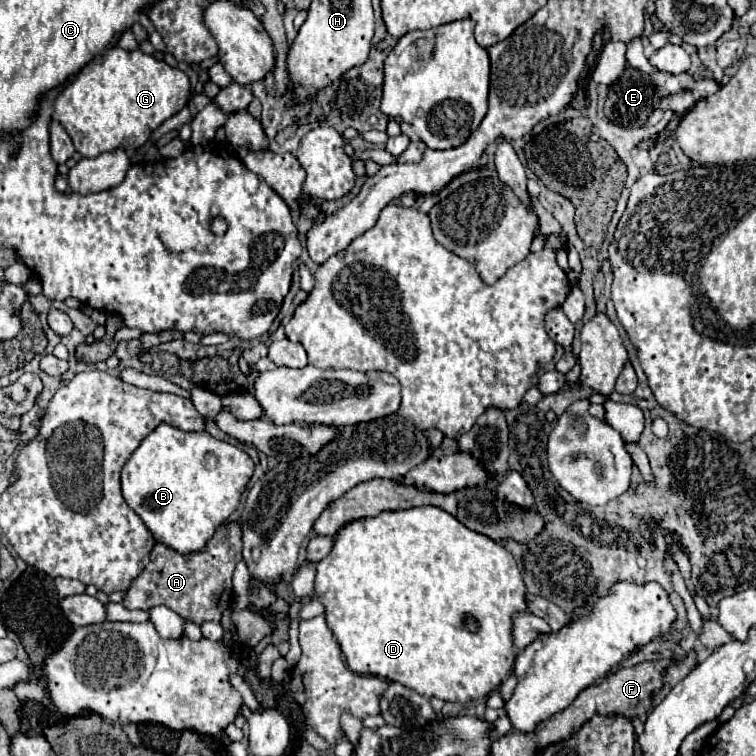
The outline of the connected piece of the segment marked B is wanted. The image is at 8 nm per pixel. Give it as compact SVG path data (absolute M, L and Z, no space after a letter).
M160 423L122 467L122 495L156 541L178 553L204 551L214 531L232 515L254 473L254 461L208 431L182 431Z

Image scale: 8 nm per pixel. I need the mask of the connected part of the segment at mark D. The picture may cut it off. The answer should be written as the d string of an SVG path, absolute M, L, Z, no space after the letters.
M412 507L404 511L382 511L376 517L354 519L346 523L334 535L334 547L330 555L316 563L316 577L314 577L314 593L316 599L324 605L326 623L332 629L334 637L340 643L340 649L346 657L346 663L352 671L362 675L376 675L388 681L398 681L410 689L416 689L424 697L438 697L442 701L460 701L468 703L474 699L486 697L494 687L498 687L514 665L514 645L512 645L512 615L516 611L526 611L524 593L526 585L520 577L520 569L516 569L514 557L504 549L502 543L476 533L462 525L454 515L446 513L440 507Z

